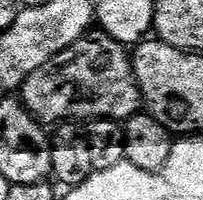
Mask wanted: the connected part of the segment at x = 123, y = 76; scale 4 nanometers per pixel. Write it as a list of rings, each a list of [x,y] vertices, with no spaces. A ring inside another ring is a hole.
[[[101,33],[96,46],[80,50],[73,58],[53,60],[31,72],[18,91],[24,106],[41,124],[75,122],[87,124],[98,118],[110,118],[121,124],[141,113],[142,99],[129,51],[118,40]]]

